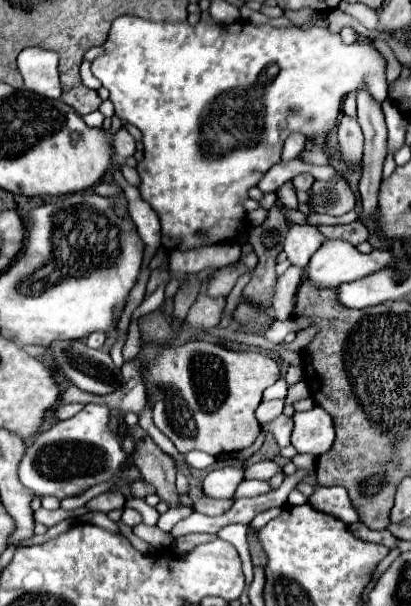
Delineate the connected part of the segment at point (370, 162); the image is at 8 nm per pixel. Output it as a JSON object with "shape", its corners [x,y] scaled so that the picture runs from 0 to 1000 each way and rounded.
{"shape":[[[893,150],[869,153],[869,190],[873,206],[888,219],[888,256],[883,256],[883,289],[873,315],[883,325],[883,351],[903,358],[917,345],[917,315],[927,302],[927,282],[942,259],[942,206],[927,173],[893,157]]]}

